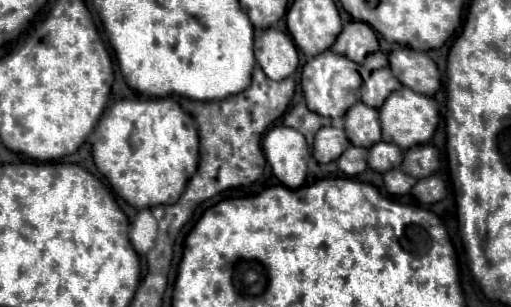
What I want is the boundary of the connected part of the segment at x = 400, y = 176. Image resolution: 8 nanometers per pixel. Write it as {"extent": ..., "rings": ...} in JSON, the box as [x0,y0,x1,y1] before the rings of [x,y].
{"extent":[384,169,416,195],"rings":[[[392,169],[390,173],[384,173],[384,187],[390,195],[406,195],[414,183],[416,179],[400,169]]]}

